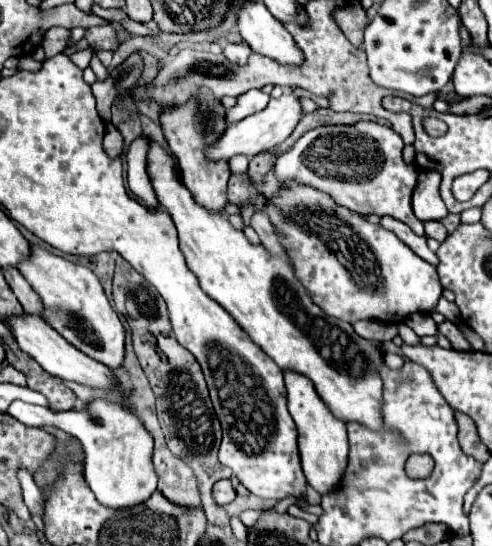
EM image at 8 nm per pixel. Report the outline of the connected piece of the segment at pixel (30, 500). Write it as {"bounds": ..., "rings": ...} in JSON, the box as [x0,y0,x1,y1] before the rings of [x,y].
{"bounds":[18,468,42,516],"rings":[[[20,468],[18,470],[18,480],[20,480],[20,486],[22,486],[22,494],[24,494],[26,506],[34,514],[42,516],[42,494],[40,494],[40,488],[36,486],[36,482],[32,480],[32,474],[26,468]]]}

